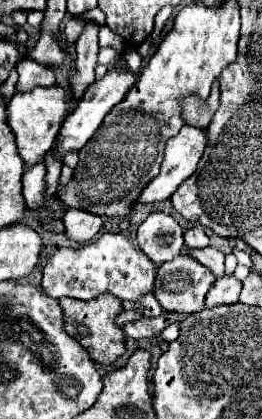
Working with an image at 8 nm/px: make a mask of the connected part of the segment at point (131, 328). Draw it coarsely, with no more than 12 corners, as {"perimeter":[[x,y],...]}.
{"perimeter":[[166,313],[128,322],[123,331],[130,339],[150,339],[182,315]]}

